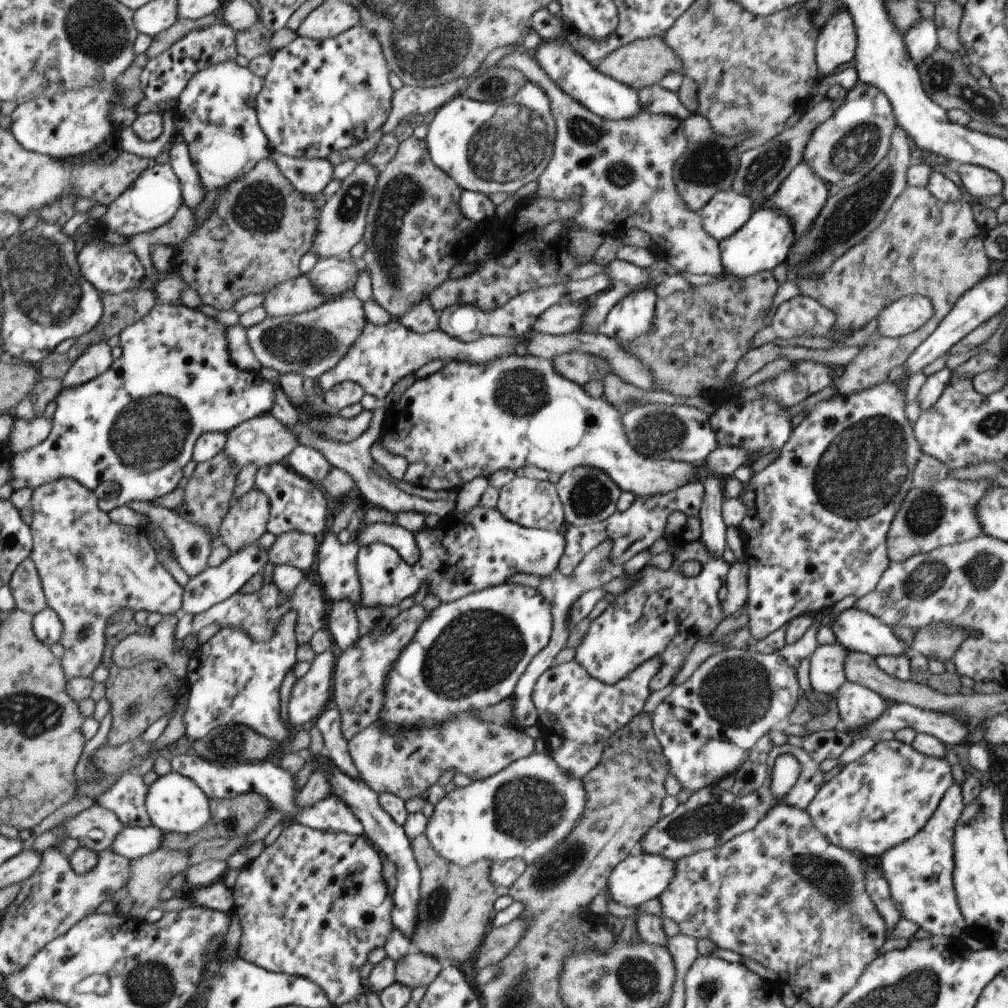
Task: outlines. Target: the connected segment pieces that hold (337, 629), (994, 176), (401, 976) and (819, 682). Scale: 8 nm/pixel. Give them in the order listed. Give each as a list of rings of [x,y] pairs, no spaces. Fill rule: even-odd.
[[[338,600],[329,608],[326,626],[329,629],[333,648],[337,652],[354,646],[359,639],[356,609],[357,607],[348,600]]]
[[[962,163],[957,172],[962,188],[976,198],[998,196],[1003,191],[1002,177],[989,168]]]
[[[411,950],[402,962],[395,962],[396,982],[412,989],[428,986],[438,978],[444,965],[444,962],[434,956]]]
[[[839,642],[819,645],[810,658],[809,678],[811,688],[818,694],[836,694],[847,681],[844,660],[848,650]]]

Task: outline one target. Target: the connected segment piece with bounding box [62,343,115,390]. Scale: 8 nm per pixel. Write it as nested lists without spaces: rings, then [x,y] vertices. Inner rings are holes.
[[[98,343],[84,350],[62,380],[62,388],[74,388],[106,372],[115,359],[107,343]]]

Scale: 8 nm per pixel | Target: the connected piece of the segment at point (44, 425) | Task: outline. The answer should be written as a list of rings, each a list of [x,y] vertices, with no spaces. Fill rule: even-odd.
[[[44,416],[30,420],[15,419],[12,438],[8,440],[9,448],[13,455],[18,455],[44,442],[50,432],[52,432],[52,420]]]

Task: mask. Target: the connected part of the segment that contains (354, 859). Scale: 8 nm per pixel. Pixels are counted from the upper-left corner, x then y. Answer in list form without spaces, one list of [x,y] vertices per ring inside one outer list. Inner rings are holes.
[[[299,823],[284,827],[281,837],[274,844],[266,847],[257,859],[250,861],[245,869],[240,872],[240,876],[236,879],[235,886],[232,889],[232,894],[235,897],[233,911],[238,914],[242,925],[242,936],[237,949],[238,954],[244,960],[254,962],[254,964],[272,972],[308,977],[324,990],[326,998],[335,1007],[340,1007],[350,1000],[356,1000],[357,996],[363,992],[363,979],[360,978],[360,969],[368,962],[368,956],[370,956],[372,950],[384,948],[390,932],[394,930],[391,918],[394,898],[384,884],[383,855],[364,834],[351,835],[345,832],[318,830]]]

